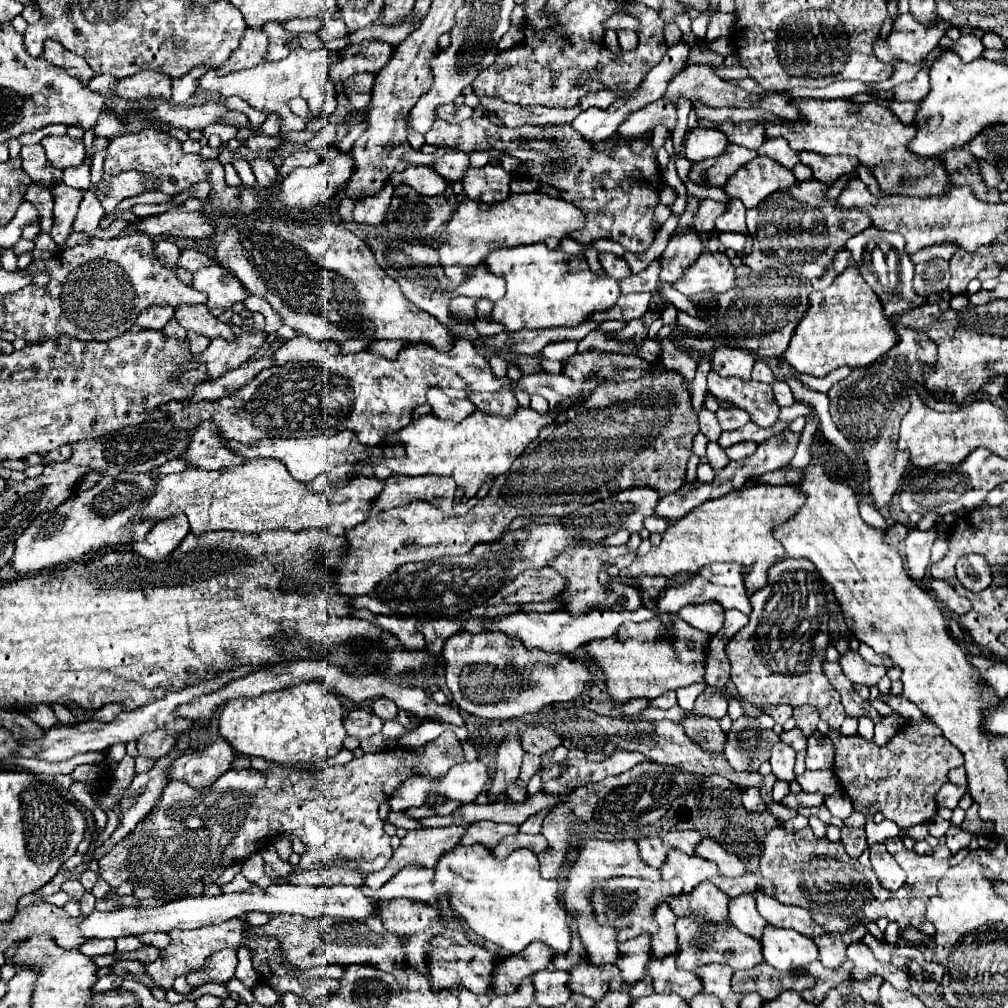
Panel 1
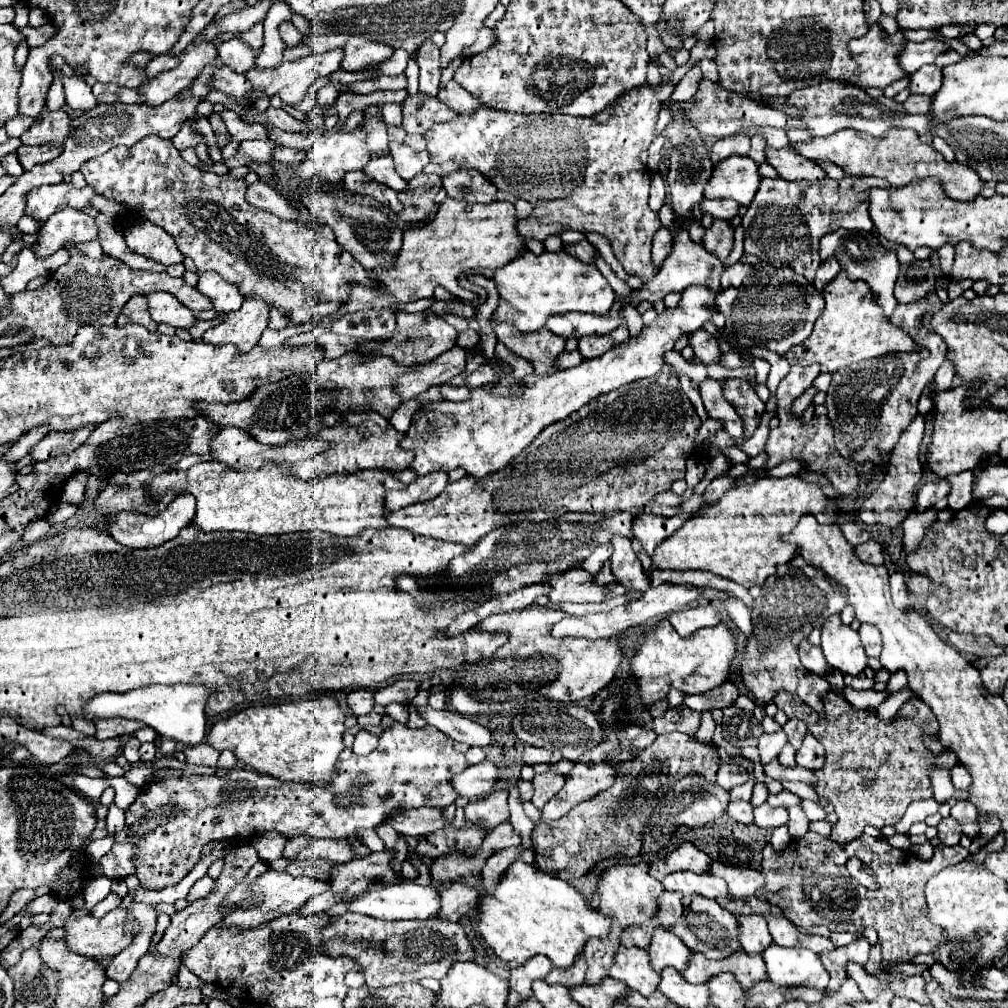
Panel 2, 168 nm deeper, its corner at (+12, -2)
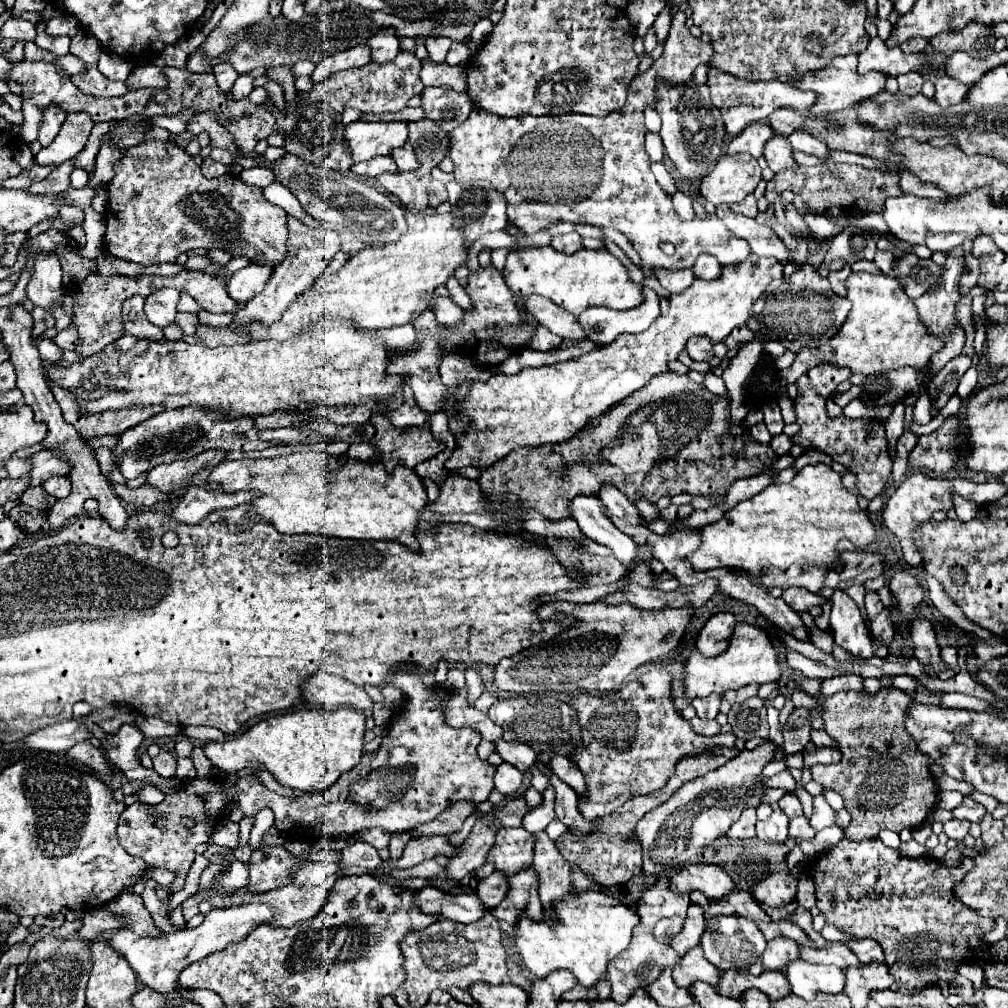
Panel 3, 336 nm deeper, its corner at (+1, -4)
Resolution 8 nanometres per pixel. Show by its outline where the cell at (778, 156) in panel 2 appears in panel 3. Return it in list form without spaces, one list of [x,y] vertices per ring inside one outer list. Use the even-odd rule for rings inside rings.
[[[774,135],[766,147],[764,147],[764,157],[768,161],[768,167],[778,173],[782,169],[788,169],[788,167],[796,167],[798,163],[794,161],[794,153],[792,153],[792,145],[786,137],[782,135]]]

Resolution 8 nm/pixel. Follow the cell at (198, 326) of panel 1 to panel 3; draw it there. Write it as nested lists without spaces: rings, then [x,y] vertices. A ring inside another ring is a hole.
[[[170,287],[170,289],[160,289],[160,291],[154,291],[152,295],[146,297],[146,303],[144,303],[144,311],[146,311],[146,317],[156,323],[158,327],[168,327],[176,321],[176,315],[178,315],[178,299],[180,299],[180,291]]]

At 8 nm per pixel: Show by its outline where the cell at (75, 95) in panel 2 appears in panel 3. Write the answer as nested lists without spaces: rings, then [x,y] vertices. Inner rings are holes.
[[[26,41],[26,43],[24,43],[24,59],[26,59],[26,61],[48,61],[48,63],[52,63],[52,65],[56,67],[58,75],[70,77],[70,75],[60,67],[60,63],[56,63],[58,55],[54,55],[52,51],[46,51],[46,49],[42,49],[42,47],[38,47],[34,41]]]

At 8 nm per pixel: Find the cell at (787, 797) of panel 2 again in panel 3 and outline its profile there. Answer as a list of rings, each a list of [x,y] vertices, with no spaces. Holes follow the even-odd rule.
[[[786,793],[780,801],[778,801],[780,809],[792,819],[796,815],[802,815],[802,805],[800,805],[800,799],[794,795],[794,793]]]

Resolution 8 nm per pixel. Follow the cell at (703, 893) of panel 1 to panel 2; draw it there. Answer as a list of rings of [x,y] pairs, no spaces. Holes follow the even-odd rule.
[[[693,896],[692,907],[687,915],[681,917],[670,929],[693,953],[703,953],[707,959],[725,959],[733,953],[741,951],[739,945],[739,923],[733,913],[725,911],[715,899]]]

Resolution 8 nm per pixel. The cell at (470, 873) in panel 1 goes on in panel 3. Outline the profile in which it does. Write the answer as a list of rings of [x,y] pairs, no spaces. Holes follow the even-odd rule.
[[[572,889],[568,895],[564,895],[564,899],[554,903],[554,911],[554,915],[544,913],[542,921],[532,921],[526,915],[518,919],[514,927],[516,951],[534,977],[542,979],[556,969],[568,969],[584,987],[592,987],[606,979],[604,973],[608,961],[630,945],[632,929],[640,921],[634,909],[592,889]]]

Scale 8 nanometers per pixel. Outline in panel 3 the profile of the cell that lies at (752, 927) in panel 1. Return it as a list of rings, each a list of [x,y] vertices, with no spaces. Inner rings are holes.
[[[778,935],[774,939],[768,941],[766,945],[766,951],[762,955],[762,961],[764,961],[764,969],[766,971],[782,971],[784,965],[792,959],[798,957],[798,947],[794,941]]]

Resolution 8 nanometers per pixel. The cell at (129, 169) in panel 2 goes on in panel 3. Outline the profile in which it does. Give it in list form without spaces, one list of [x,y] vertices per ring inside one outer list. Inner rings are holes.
[[[144,141],[130,147],[114,165],[114,177],[108,183],[108,213],[104,249],[118,259],[142,265],[176,263],[178,255],[202,247],[224,249],[234,257],[246,257],[250,263],[278,267],[288,255],[286,211],[272,205],[256,185],[244,183],[236,175],[206,179],[194,159],[170,141]]]

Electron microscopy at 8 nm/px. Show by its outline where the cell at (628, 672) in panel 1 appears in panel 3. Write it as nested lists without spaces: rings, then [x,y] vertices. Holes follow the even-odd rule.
[[[738,623],[734,633],[730,635],[730,643],[726,651],[718,657],[702,657],[696,647],[690,649],[690,657],[684,663],[684,691],[688,699],[694,697],[708,697],[710,693],[724,695],[730,689],[740,689],[750,683],[770,683],[780,679],[780,661],[778,653],[774,651],[774,645],[770,643],[768,631],[748,625],[748,623]]]

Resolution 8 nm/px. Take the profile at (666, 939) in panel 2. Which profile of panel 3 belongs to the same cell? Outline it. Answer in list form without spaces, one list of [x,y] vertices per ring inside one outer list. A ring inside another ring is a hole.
[[[692,947],[684,957],[682,957],[682,963],[678,963],[678,967],[672,969],[672,977],[674,977],[674,983],[678,987],[690,987],[694,981],[706,981],[710,985],[716,985],[718,983],[718,977],[720,971],[708,963],[704,959],[704,953],[702,953],[702,947]]]

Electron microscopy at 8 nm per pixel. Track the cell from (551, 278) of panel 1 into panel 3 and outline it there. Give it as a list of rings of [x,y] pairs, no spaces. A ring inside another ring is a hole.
[[[552,245],[546,247],[518,247],[508,253],[504,279],[516,297],[542,295],[574,315],[586,307],[610,307],[614,311],[628,311],[642,303],[642,287],[634,285],[628,271],[610,251],[582,249],[574,255],[562,255]]]

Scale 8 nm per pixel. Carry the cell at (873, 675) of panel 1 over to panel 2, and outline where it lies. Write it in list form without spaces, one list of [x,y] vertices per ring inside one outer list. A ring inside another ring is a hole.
[[[831,615],[823,627],[821,649],[827,663],[841,673],[861,675],[867,667],[867,655],[863,651],[863,643],[859,633],[851,625],[843,625],[841,615]]]

